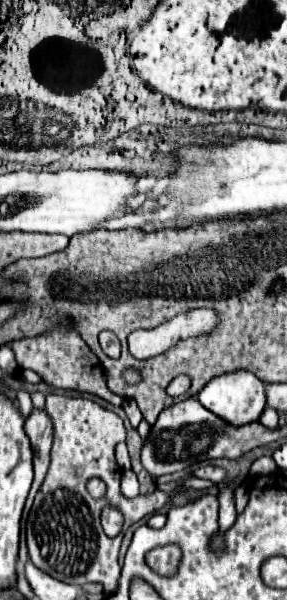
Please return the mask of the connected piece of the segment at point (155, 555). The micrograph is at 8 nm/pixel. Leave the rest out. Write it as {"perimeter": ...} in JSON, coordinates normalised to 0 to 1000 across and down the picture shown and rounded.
{"perimeter":[[[585,907],[516,920],[505,935],[557,960],[606,960],[620,953],[620,933],[634,930],[634,917],[620,907]]]}

